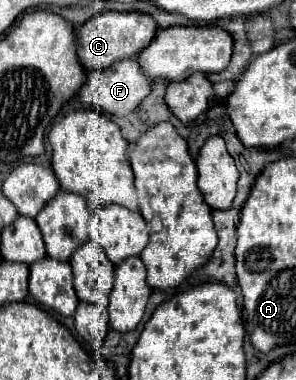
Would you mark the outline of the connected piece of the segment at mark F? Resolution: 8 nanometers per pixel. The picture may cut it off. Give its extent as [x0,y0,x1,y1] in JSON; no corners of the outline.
[78,59,150,117]

